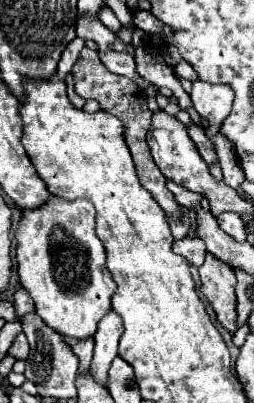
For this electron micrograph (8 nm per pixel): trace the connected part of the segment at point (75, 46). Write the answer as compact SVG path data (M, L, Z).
M76 36L76 38L66 46L66 50L62 52L62 58L60 58L60 62L58 62L58 74L62 76L62 80L64 80L66 74L72 70L72 66L74 66L74 62L78 60L78 54L80 54L82 48L84 48L84 40Z

